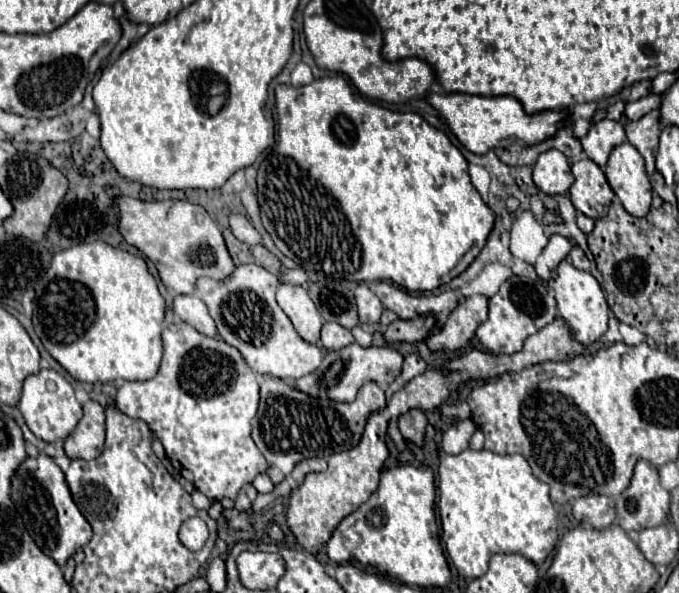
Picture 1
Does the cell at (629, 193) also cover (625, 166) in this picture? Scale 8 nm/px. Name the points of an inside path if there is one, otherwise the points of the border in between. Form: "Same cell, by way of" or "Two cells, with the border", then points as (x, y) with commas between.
Same cell, by way of (626, 181)

